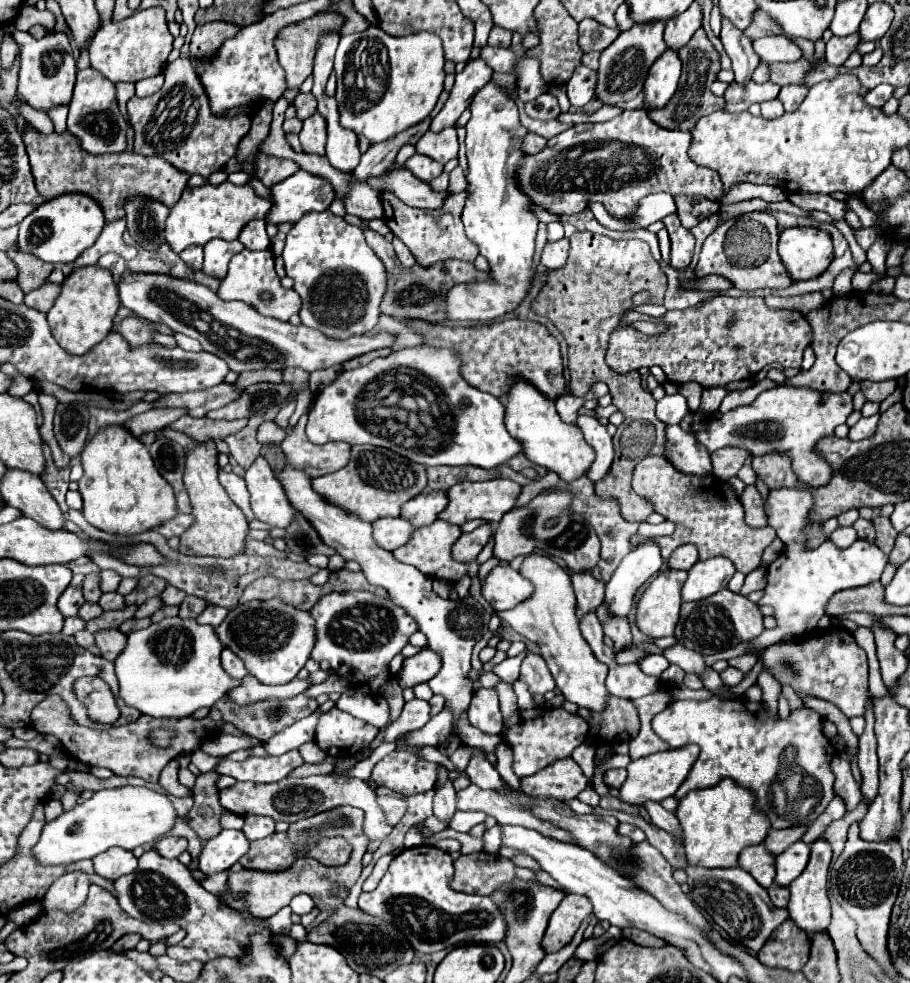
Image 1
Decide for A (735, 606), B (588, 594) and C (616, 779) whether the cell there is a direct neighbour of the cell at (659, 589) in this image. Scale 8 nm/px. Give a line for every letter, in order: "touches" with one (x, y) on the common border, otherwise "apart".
A: touches (679, 618)
B: apart
C: apart

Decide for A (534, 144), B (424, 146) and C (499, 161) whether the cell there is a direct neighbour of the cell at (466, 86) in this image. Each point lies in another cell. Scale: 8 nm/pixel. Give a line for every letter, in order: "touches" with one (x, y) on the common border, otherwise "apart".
A: apart
B: touches (441, 130)
C: touches (478, 90)

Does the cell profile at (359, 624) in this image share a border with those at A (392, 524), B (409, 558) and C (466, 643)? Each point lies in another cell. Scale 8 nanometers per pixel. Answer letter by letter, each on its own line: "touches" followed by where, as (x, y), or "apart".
A: apart
B: apart
C: touches (406, 611)

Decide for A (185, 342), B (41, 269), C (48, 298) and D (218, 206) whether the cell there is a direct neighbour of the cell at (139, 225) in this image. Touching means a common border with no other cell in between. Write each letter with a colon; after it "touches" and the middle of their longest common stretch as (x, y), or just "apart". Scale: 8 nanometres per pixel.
A: apart
B: apart
C: apart
D: touches (164, 226)

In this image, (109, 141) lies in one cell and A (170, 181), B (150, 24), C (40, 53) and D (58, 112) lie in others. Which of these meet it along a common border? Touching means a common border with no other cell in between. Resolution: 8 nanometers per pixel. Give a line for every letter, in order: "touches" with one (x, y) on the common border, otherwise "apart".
A: touches (90, 152)
B: touches (102, 74)
C: touches (72, 87)
D: touches (67, 117)

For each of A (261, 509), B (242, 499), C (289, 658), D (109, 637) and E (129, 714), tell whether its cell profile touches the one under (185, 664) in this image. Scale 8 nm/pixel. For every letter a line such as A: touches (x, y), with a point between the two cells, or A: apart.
A: apart
B: apart
C: touches (218, 638)
D: touches (123, 649)
E: touches (131, 706)

